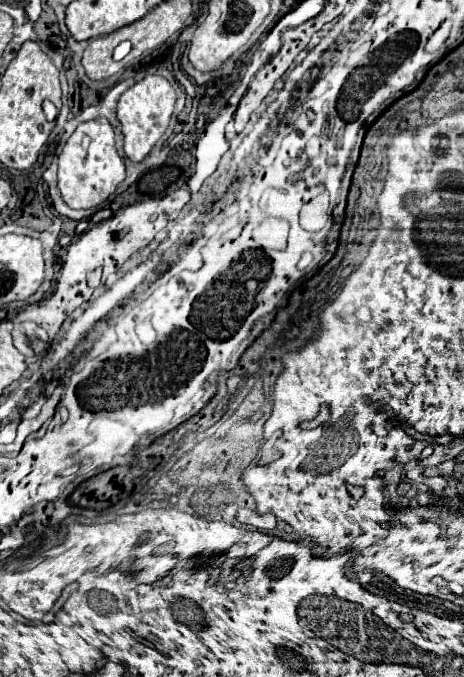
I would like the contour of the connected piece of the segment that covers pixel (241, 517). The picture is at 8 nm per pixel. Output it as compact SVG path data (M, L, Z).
M239 510L237 520L241 524L247 524L247 526L257 528L257 530L271 530L277 524L273 514L259 514L259 512L253 512L253 510Z

